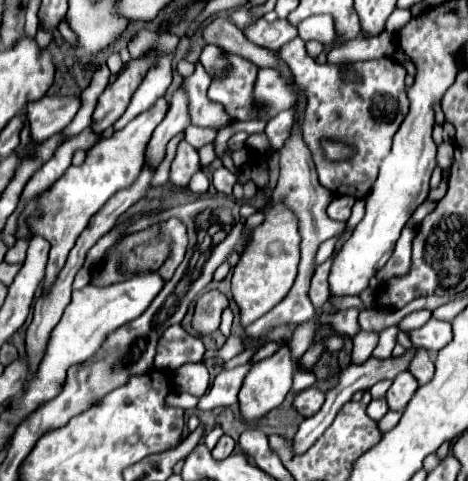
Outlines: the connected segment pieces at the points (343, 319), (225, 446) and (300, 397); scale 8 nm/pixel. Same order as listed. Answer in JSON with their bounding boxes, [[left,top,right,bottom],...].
[[330,308,360,336],[212,436,236,460],[292,386,324,418]]

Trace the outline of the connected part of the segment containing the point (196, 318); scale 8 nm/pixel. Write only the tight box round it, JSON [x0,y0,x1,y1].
[192,290,228,334]

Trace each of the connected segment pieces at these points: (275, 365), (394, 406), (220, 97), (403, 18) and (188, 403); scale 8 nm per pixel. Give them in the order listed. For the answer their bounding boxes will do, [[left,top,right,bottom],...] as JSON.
[[238,344,294,420],[386,372,418,410],[208,56,258,120],[386,8,412,32],[168,392,198,410]]

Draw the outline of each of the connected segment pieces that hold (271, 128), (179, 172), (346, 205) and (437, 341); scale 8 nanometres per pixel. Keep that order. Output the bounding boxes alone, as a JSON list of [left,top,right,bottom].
[[266,110,292,150],[170,140,200,186],[328,196,356,222],[408,318,452,352]]

